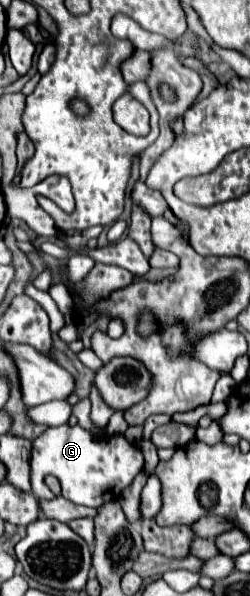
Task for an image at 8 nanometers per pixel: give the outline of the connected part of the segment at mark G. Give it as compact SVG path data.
M80 425L70 427L48 427L34 443L32 443L32 493L38 499L54 499L56 495L44 483L46 475L54 475L60 481L62 497L84 507L102 507L108 501L120 497L120 493L132 483L132 479L144 469L144 457L138 445L130 443L124 435L104 435L94 437Z

